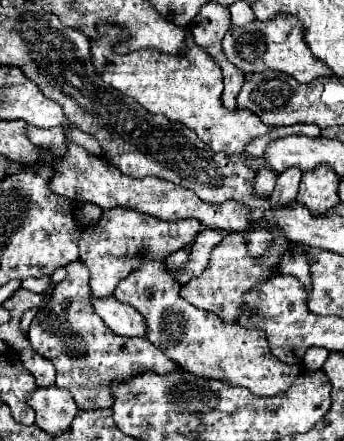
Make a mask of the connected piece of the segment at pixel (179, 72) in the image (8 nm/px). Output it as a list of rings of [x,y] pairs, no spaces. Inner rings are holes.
[[[117,30],[113,40],[95,42],[95,46],[91,46],[91,58],[97,70],[101,72],[103,80],[109,86],[137,100],[151,114],[163,114],[169,120],[181,122],[187,128],[195,130],[197,136],[211,150],[225,154],[245,152],[247,144],[255,136],[263,136],[273,130],[273,126],[263,124],[257,114],[251,114],[249,110],[227,110],[221,104],[221,94],[223,94],[221,70],[219,66],[215,66],[215,62],[211,62],[211,58],[207,58],[207,54],[203,54],[203,50],[199,50],[199,46],[191,42],[191,34],[189,34],[187,54],[179,56],[163,54],[159,50],[137,50],[121,56],[113,54],[111,50],[113,42],[117,42]]]

